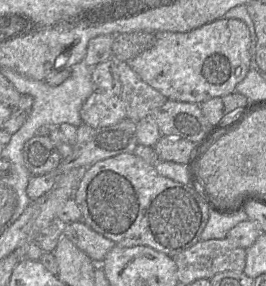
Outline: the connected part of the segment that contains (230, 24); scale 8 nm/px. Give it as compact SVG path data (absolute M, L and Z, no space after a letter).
M220 18L189 32L163 31L155 33L155 36L154 46L128 61L128 64L142 81L169 100L200 104L231 94L250 70L250 33L240 19Z

